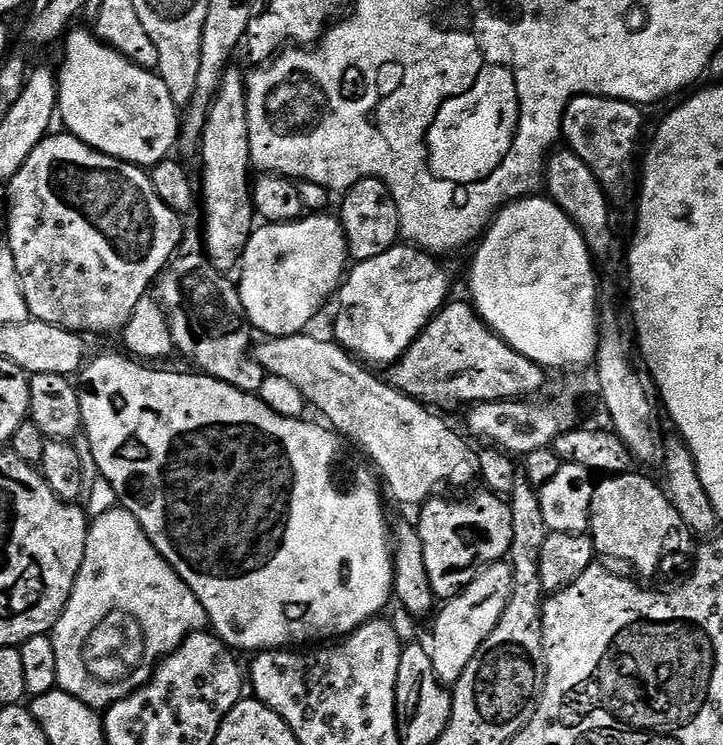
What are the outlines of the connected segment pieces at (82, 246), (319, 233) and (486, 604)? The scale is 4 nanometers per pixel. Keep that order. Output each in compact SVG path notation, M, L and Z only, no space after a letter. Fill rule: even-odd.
M49 134L40 140L32 148L32 152L22 162L20 169L7 181L8 187L8 248L13 267L16 268L16 279L20 282L20 289L26 298L28 315L31 319L41 320L47 324L57 324L59 328L66 328L70 332L89 334L88 332L116 332L128 323L132 316L134 306L138 306L140 300L145 299L147 290L161 268L168 263L173 255L176 244L176 220L177 213L158 198L158 194L152 189L152 181L149 173L141 165L127 164L116 156L98 151L84 144L80 139L71 134L55 136Z
M305 214L296 220L286 220L283 222L268 222L265 228L257 227L253 231L252 237L248 239L248 244L244 248L244 255L242 257L242 267L239 269L241 280L238 280L238 287L240 290L240 297L242 298L242 306L244 307L244 314L248 318L248 323L253 329L261 328L268 338L275 338L278 336L299 336L305 331L304 328L316 315L320 312L320 307L327 302L328 299L333 299L334 293L339 289L345 275L346 265L349 263L350 257L348 254L348 243L344 237L344 228L335 215L332 216L311 216Z
M508 562L491 564L489 568L478 574L466 590L462 590L452 600L443 605L440 613L437 611L436 625L432 628L432 665L437 676L445 685L455 685L457 678L466 670L470 658L478 654L482 642L498 626L502 614L506 610L506 604L510 602L512 593L512 565Z

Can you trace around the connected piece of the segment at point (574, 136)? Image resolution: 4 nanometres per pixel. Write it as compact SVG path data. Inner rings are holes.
M575 96L566 106L560 123L562 140L574 154L597 176L609 201L616 202L628 192L628 183L633 183L632 159L644 132L644 116L639 107L625 100L605 96Z

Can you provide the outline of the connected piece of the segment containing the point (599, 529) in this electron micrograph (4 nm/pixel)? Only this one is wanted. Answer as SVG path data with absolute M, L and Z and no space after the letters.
M631 470L629 472L621 472L620 475L605 475L603 477L604 481L599 481L596 484L596 489L594 490L594 498L592 499L592 505L590 506L590 514L592 515L588 519L588 527L590 529L590 535L592 537L592 544L596 547L597 553L601 557L609 556L612 560L621 560L624 564L629 564L632 568L637 568L644 576L676 576L681 572L681 574L687 573L691 569L694 563L694 557L698 551L698 540L697 537L693 535L690 529L687 528L686 524L682 520L678 510L672 505L671 498L667 491L658 483L655 484L648 476L639 476L636 470Z

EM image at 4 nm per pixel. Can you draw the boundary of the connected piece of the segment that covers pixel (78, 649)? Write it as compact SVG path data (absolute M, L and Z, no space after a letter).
M119 506L111 508L89 523L88 537L84 539L70 580L68 599L51 625L52 632L50 628L56 667L55 687L94 710L107 709L115 700L121 700L145 683L145 673L132 672L143 660L149 666L155 665L179 648L191 632L208 627L208 615L202 602L198 602L190 586L186 586L184 579L165 562L162 554L158 554L134 514Z

